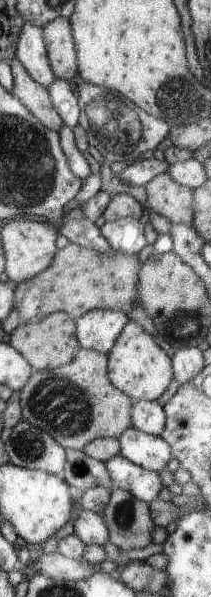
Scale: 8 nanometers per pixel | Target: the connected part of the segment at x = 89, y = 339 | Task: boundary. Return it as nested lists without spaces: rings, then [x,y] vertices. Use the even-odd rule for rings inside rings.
[[[97,309],[83,313],[75,319],[80,347],[107,355],[128,320],[128,313],[120,310]]]

